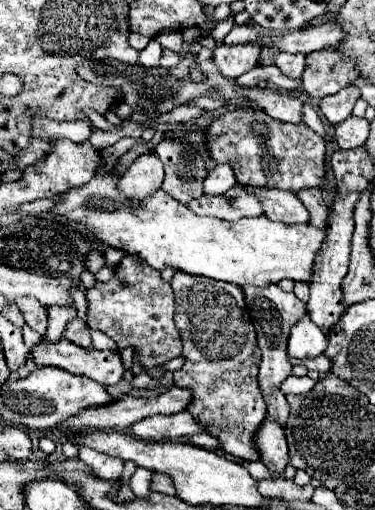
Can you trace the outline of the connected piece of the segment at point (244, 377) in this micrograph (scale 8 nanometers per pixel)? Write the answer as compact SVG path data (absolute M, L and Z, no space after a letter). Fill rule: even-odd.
M175 272L171 286L175 292L175 326L183 340L185 358L183 368L173 372L175 386L191 388L193 404L189 404L189 412L209 428L209 434L219 438L221 454L259 460L253 434L267 416L265 400L257 386L261 352L241 288L203 280L203 276L183 276L183 272Z

